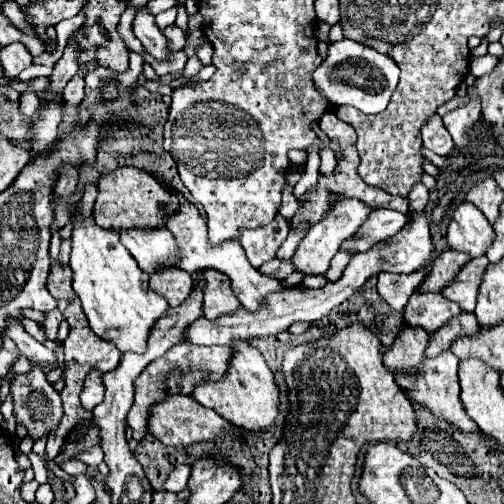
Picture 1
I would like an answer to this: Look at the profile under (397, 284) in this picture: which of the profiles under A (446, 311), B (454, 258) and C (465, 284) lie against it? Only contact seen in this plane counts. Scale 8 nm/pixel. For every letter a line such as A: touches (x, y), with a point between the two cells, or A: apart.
A: touches (408, 299)
B: touches (422, 279)
C: apart

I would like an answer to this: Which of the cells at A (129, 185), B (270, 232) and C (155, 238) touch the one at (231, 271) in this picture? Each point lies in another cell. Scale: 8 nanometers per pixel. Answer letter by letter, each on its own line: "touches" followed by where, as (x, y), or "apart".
A: touches (173, 210)
B: touches (245, 256)
C: touches (177, 247)

